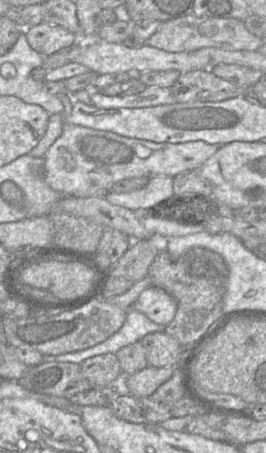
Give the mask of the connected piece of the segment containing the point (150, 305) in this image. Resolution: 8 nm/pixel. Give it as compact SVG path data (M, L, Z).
M150 286L144 289L131 306L159 325L168 325L177 311L176 300L162 288Z

